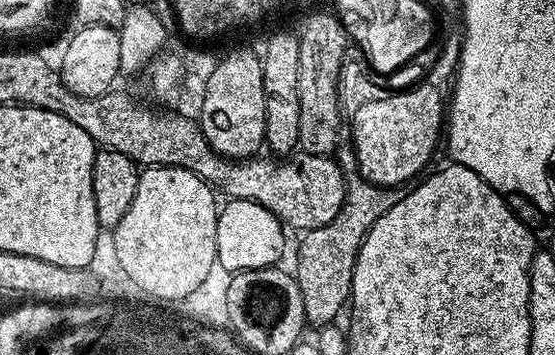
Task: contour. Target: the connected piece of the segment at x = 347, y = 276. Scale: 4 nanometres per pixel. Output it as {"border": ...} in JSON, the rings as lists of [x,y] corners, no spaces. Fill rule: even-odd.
{"border":[[[340,144],[333,156],[343,169],[343,177],[347,181],[345,203],[341,207],[341,211],[337,211],[337,219],[333,219],[333,223],[329,223],[325,227],[308,229],[300,236],[303,238],[299,241],[299,262],[296,263],[295,269],[293,268],[294,279],[301,291],[301,303],[305,303],[307,325],[311,327],[313,325],[315,325],[314,327],[322,327],[332,324],[337,313],[346,306],[346,301],[348,304],[355,284],[353,271],[355,270],[361,243],[366,239],[367,232],[373,227],[373,223],[377,219],[381,219],[381,215],[385,215],[385,211],[389,211],[389,207],[401,203],[401,199],[405,199],[405,195],[408,192],[403,187],[387,188],[385,186],[374,185],[373,182],[367,181],[359,173],[358,159],[355,158],[355,151],[350,144]]]}

